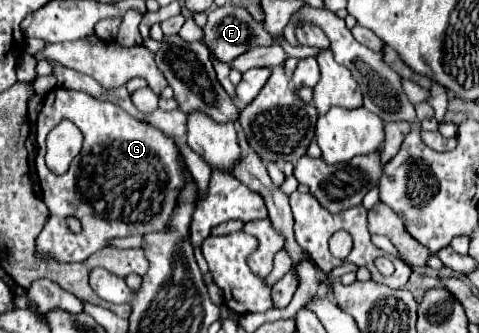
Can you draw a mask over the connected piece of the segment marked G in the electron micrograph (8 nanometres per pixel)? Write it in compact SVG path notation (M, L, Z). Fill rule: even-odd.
M54 88L46 94L44 106L38 114L36 122L36 144L38 144L38 156L36 156L36 174L40 178L42 188L42 200L48 206L48 220L38 236L38 252L42 256L50 254L58 262L83 262L89 256L104 248L114 238L124 238L134 232L140 232L140 236L152 234L152 232L164 231L167 227L174 208L178 204L178 196L184 188L184 174L180 172L180 152L174 142L174 138L162 134L150 124L144 124L130 114L126 114L118 104L104 102L98 98L92 98L78 90L68 88ZM62 120L72 120L84 134L84 148L82 152L72 160L72 166L66 174L54 176L46 168L46 138L50 130ZM66 218L76 218L82 224L82 230L74 234L66 224Z

